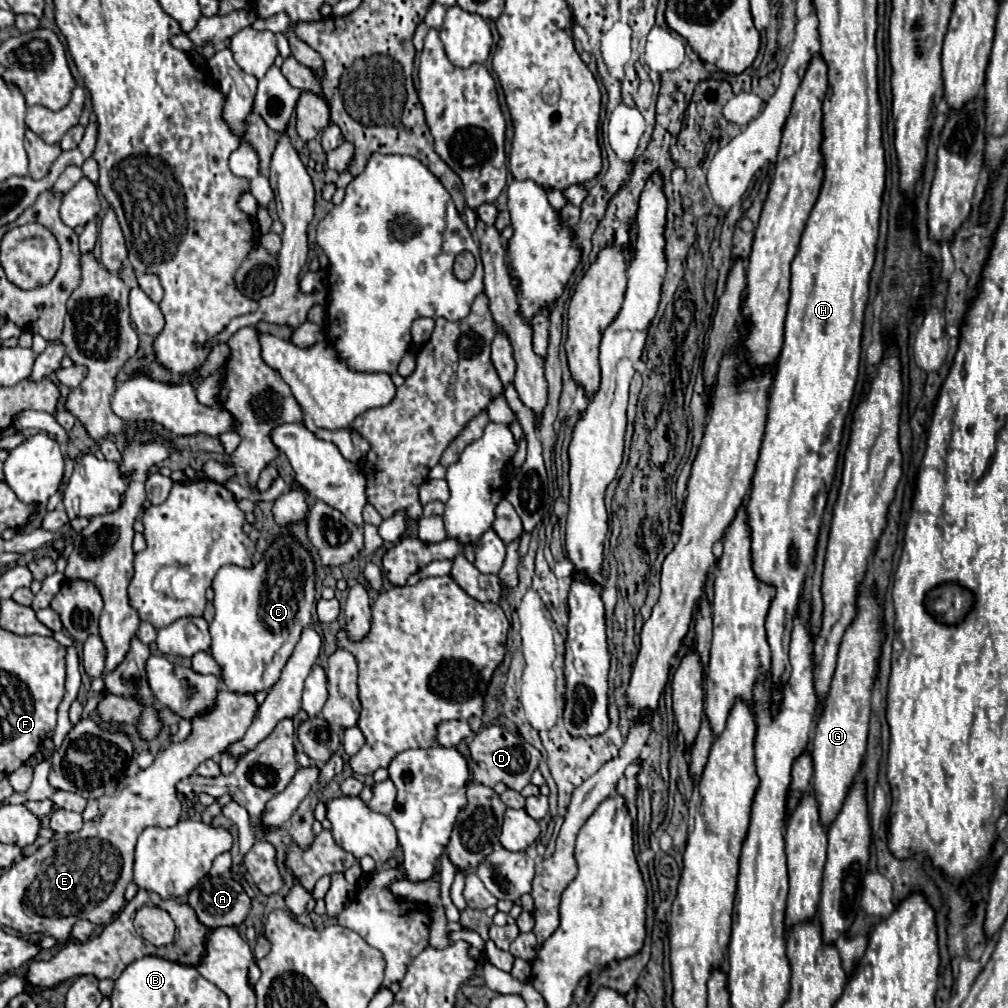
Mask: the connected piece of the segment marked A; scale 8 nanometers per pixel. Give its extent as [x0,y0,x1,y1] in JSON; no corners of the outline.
[186,877,250,929]

